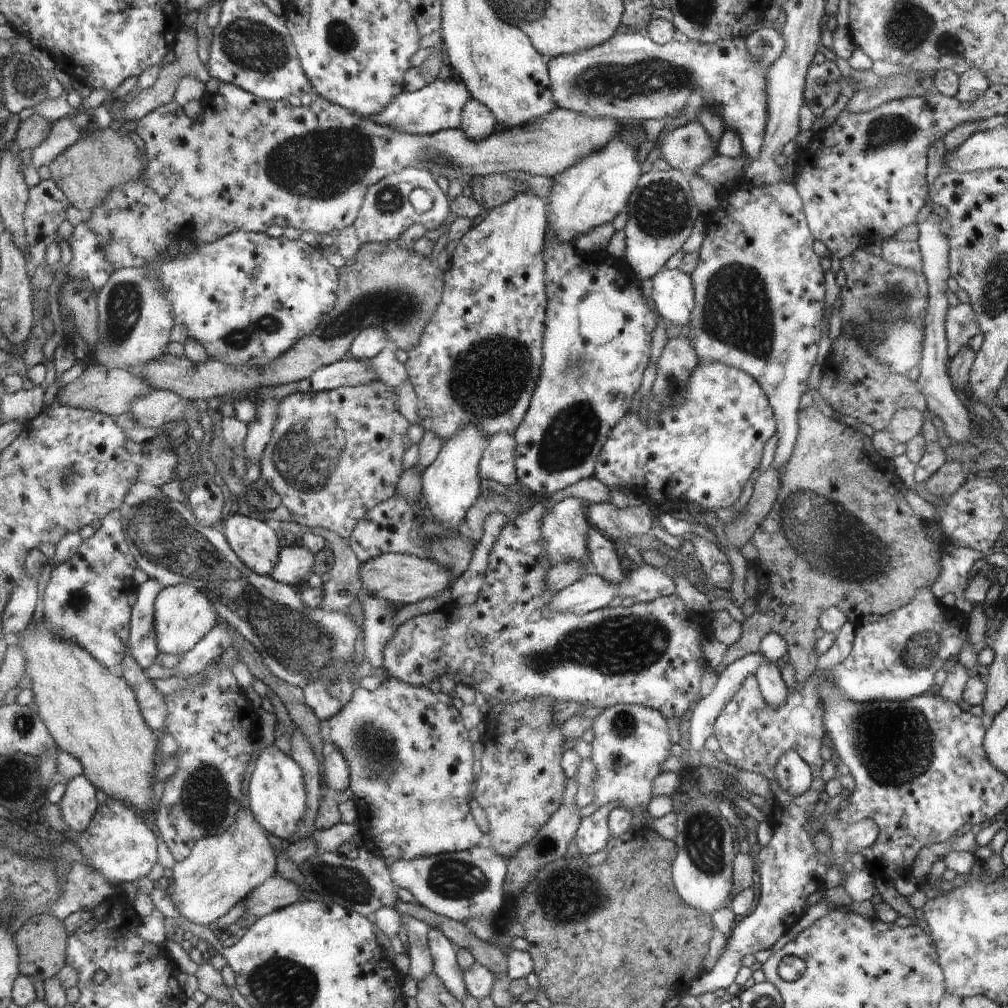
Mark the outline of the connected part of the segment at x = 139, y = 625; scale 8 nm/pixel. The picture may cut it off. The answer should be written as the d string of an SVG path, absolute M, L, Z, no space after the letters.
M152 578L137 590L139 595L134 607L134 624L130 629L132 635L129 647L144 670L156 664L161 652L156 628L156 603L165 588L165 584L160 580Z

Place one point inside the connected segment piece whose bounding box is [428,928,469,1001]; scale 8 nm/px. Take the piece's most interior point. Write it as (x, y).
(444, 953)

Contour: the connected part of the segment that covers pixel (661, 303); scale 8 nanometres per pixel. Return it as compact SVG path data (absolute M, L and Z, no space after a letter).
M662 268L652 279L652 300L663 320L685 329L696 303L692 276Z

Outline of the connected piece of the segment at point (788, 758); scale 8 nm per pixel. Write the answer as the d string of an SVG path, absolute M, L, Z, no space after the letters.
M793 750L786 752L786 756L782 756L782 760L778 760L778 768L774 768L774 772L777 773L776 780L782 790L790 792L792 796L804 794L811 786L810 767Z

